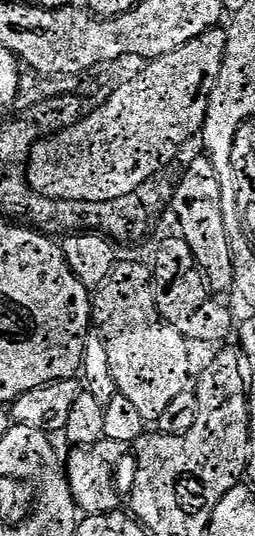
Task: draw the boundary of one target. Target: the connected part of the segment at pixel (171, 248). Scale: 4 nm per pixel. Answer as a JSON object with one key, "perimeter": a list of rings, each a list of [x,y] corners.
{"perimeter":[[[173,235],[161,241],[158,251],[168,263],[180,261],[166,297],[158,303],[158,312],[165,323],[174,327],[179,334],[195,343],[214,343],[218,345],[226,340],[236,327],[231,311],[218,305],[212,298],[207,280],[192,256],[189,244],[179,235]]]}

